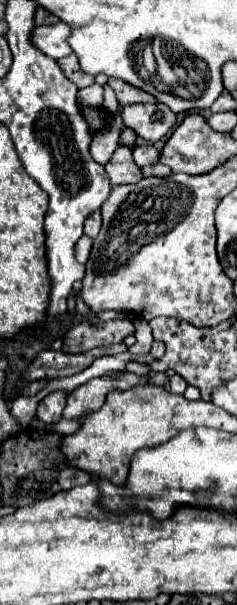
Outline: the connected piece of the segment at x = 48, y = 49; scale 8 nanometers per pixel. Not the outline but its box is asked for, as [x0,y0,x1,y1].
[31,21,71,59]

